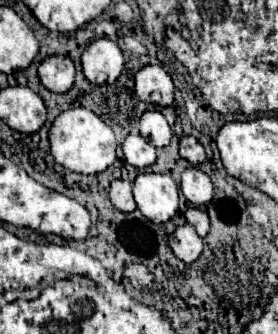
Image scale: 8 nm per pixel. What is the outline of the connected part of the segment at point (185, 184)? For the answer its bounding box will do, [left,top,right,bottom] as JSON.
[180,168,214,206]

